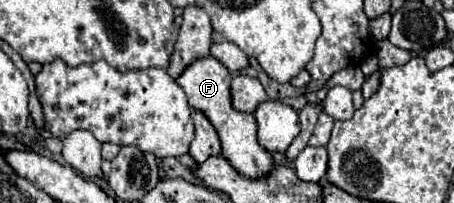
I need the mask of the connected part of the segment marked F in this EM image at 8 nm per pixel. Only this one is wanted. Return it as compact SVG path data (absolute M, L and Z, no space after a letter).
M206 56L206 58L192 62L176 82L186 92L188 104L196 110L202 110L206 114L206 118L212 122L212 126L216 128L220 142L222 142L220 154L230 162L230 166L234 170L238 170L240 174L244 174L244 178L264 178L264 176L272 174L274 158L266 148L262 148L258 144L258 138L256 138L258 130L256 130L254 114L238 112L232 106L230 80L232 80L232 74L228 72L228 68L222 66L214 56Z

